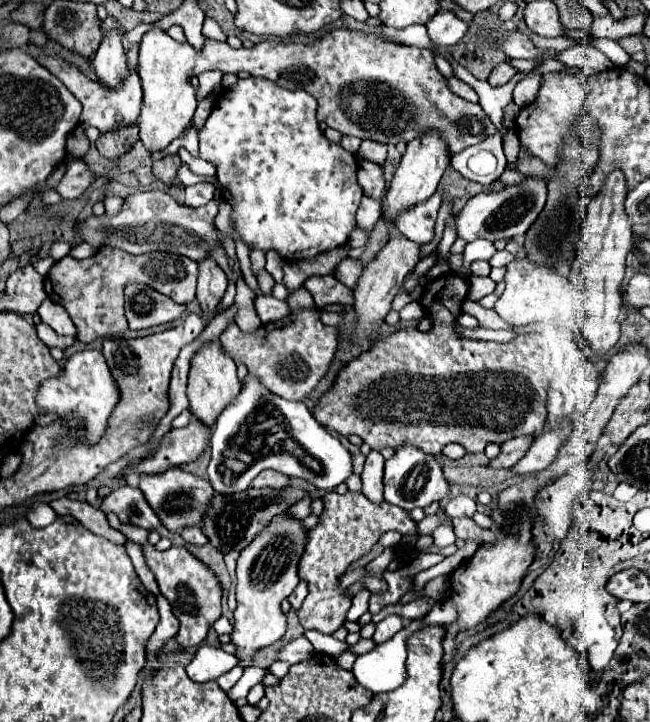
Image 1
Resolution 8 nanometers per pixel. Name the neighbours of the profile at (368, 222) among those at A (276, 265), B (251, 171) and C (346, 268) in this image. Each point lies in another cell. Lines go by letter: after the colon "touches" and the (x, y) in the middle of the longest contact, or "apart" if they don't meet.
A: apart
B: touches (356, 211)
C: apart

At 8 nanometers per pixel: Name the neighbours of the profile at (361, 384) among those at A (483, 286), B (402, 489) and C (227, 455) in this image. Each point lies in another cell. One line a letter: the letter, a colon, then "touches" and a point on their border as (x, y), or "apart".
A: touches (467, 287)
B: touches (418, 447)
C: touches (320, 423)

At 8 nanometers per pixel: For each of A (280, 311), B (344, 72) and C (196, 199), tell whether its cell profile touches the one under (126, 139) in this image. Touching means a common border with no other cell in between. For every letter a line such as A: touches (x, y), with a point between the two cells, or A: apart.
A: apart
B: touches (138, 131)
C: apart

